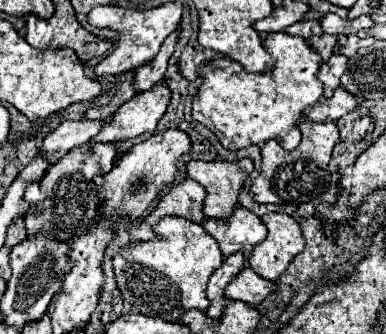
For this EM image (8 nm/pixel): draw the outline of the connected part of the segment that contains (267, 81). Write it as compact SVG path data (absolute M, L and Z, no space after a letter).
M277 32L269 34L263 44L275 60L275 70L271 72L249 74L239 62L225 56L205 64L199 72L203 84L193 100L193 118L213 130L227 150L241 150L251 144L263 146L271 138L283 144L285 150L295 150L301 140L299 122L303 120L303 110L317 104L323 96L317 78L321 68L319 52L307 40Z

